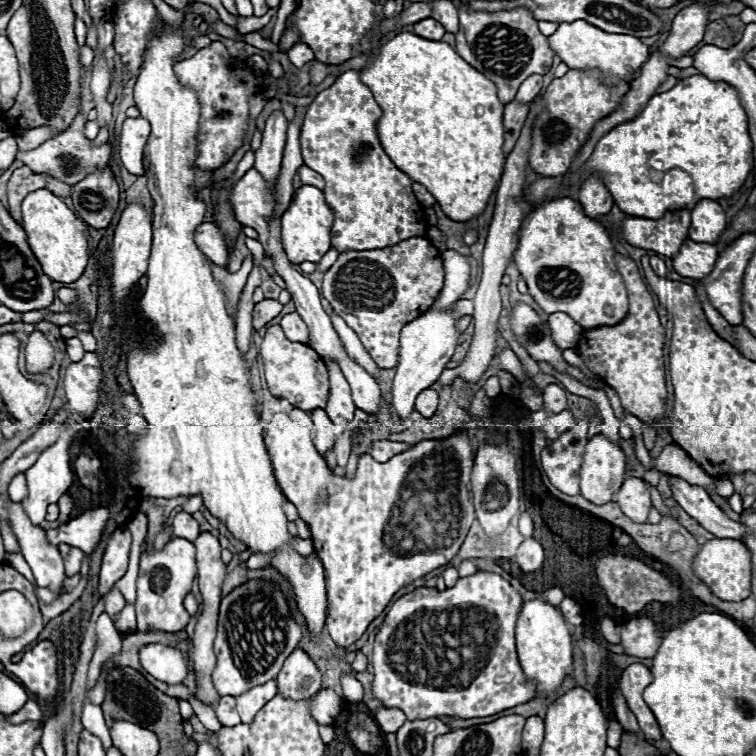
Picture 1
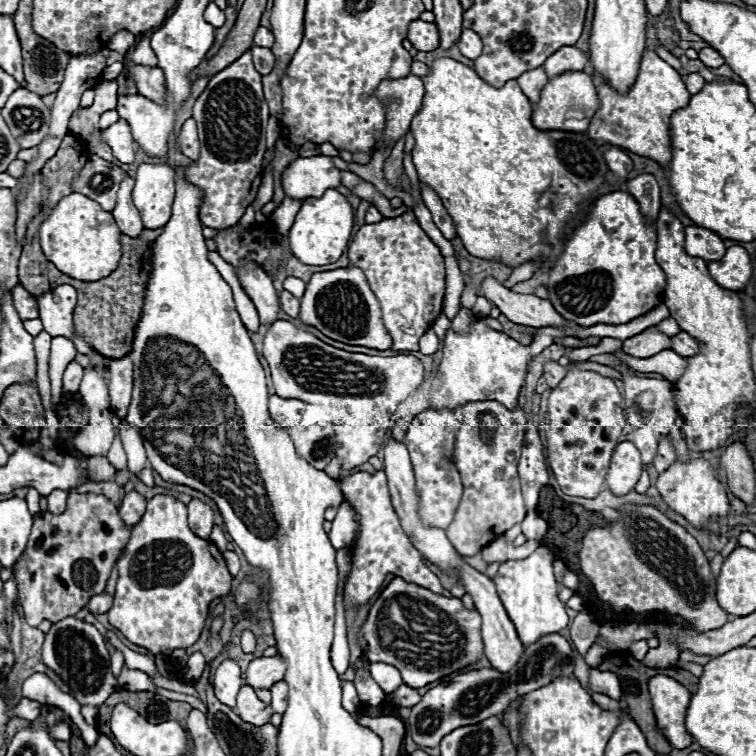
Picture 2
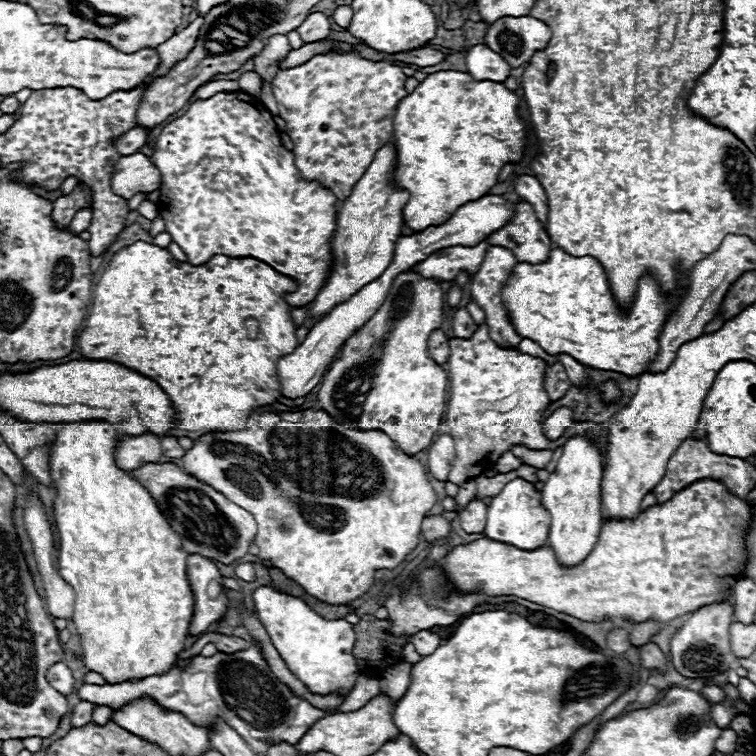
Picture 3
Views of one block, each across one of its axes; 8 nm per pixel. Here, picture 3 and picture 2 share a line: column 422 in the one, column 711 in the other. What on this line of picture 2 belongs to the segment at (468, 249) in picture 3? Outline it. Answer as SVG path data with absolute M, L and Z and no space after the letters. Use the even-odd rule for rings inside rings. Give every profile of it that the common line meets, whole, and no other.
M730 246L720 260L708 262L708 270L712 278L728 290L742 290L752 276L750 256L742 246Z

